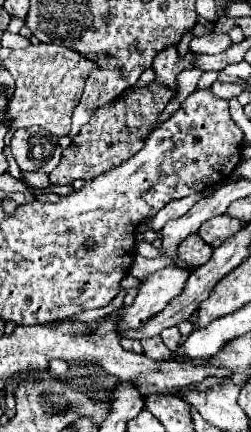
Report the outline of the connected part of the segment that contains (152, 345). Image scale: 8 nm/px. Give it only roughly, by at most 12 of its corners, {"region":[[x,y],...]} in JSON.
{"region":[[161,336],[141,340],[145,354],[153,360],[167,360],[171,350]]}

